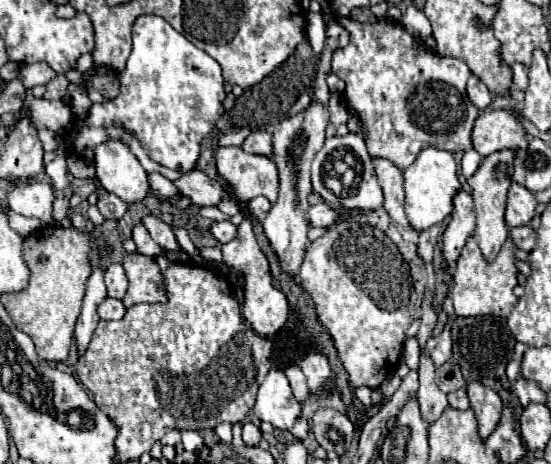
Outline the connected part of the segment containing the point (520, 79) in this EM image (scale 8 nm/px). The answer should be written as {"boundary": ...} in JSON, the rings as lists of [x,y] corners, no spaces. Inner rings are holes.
{"boundary":[[[513,63],[511,69],[513,69],[513,83],[515,83],[515,87],[521,89],[521,91],[525,91],[525,87],[527,87],[527,71],[529,71],[529,67],[523,65],[523,63]]]}

